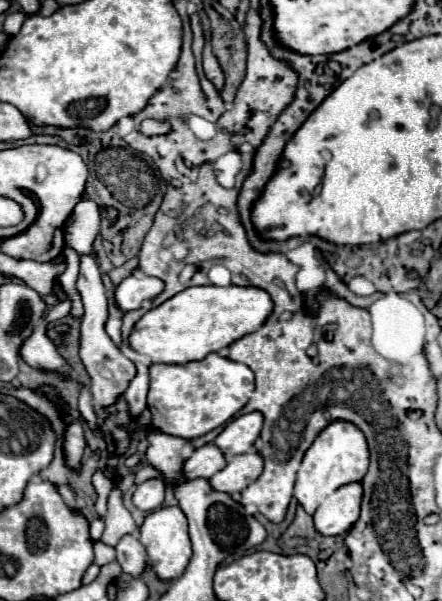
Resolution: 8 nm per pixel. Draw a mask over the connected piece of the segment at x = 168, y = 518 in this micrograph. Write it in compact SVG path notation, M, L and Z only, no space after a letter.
M177 505L161 507L161 509L155 509L151 515L147 515L143 525L139 527L139 541L145 547L155 573L165 581L177 579L185 571L185 567L191 559L191 541L189 541L189 531L187 531L187 519Z

